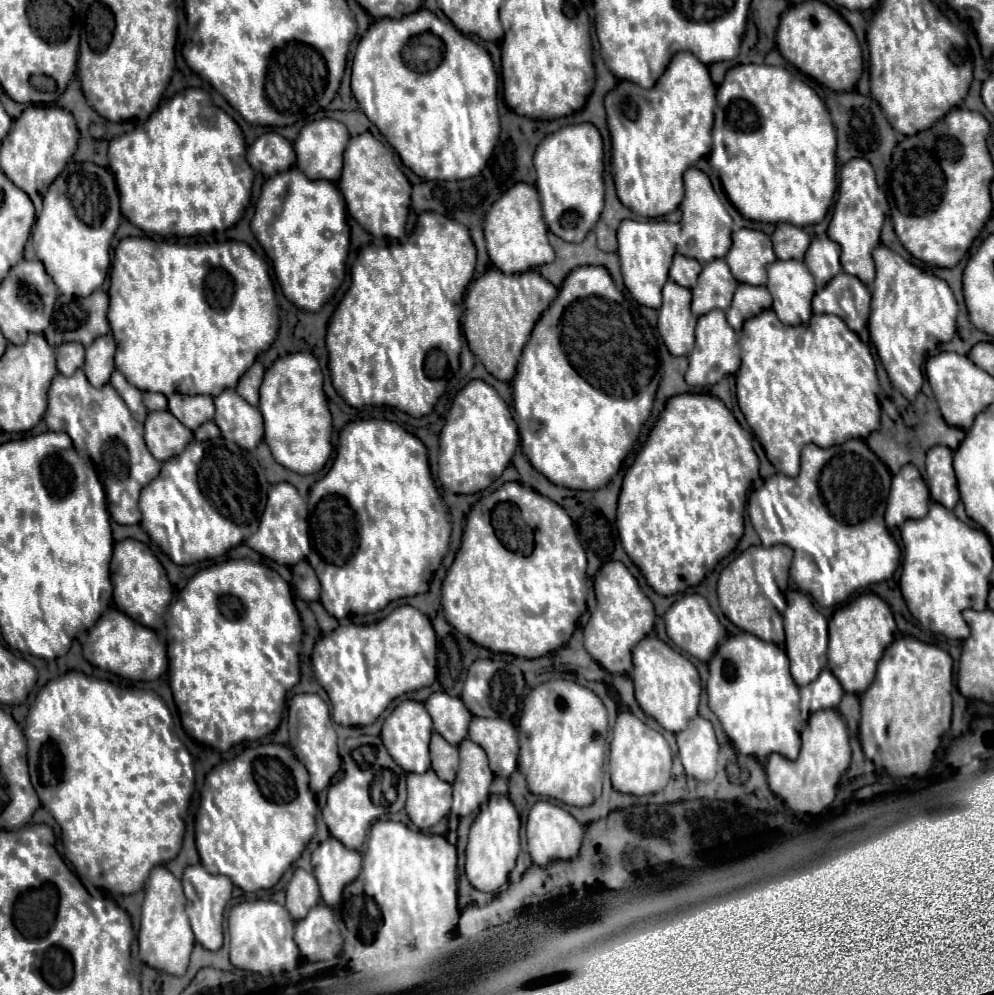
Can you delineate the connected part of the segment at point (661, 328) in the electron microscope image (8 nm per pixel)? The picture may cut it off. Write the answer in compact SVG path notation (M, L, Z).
M668 280L662 288L662 296L664 302L658 310L658 332L672 356L688 356L694 348L694 328L696 328L696 316L690 312L690 290Z

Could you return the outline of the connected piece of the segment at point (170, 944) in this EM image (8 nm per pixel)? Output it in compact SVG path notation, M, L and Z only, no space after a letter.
M156 866L146 882L146 896L142 902L142 924L138 932L140 960L156 970L164 970L174 976L182 976L188 968L190 952L194 948L192 928L184 912L182 884L164 866Z

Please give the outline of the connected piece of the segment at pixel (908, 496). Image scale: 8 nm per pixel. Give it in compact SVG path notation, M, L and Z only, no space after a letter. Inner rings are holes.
M906 464L893 475L886 506L888 528L900 526L904 520L926 516L930 506L930 492L916 466Z

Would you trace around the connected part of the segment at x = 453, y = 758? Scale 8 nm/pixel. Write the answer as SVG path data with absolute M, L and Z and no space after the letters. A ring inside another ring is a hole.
M432 732L430 740L432 770L446 782L452 782L458 772L458 748L448 744L438 732Z

